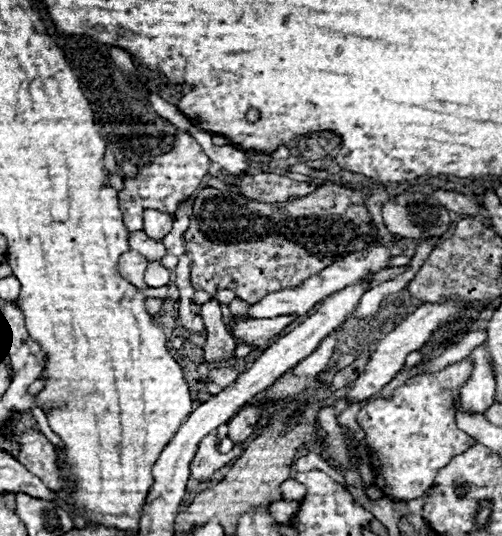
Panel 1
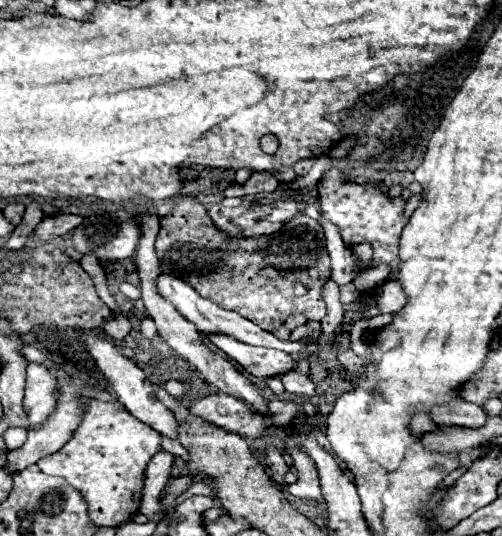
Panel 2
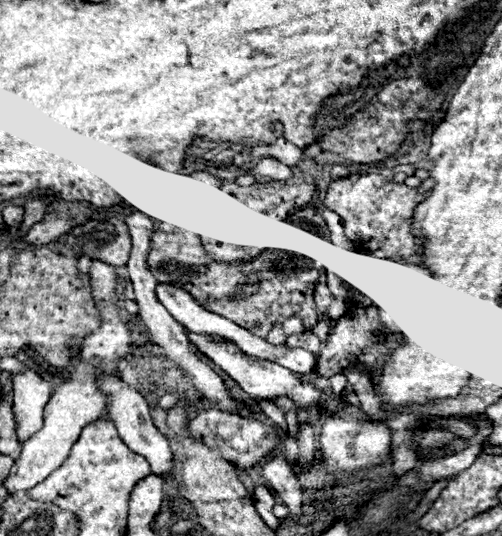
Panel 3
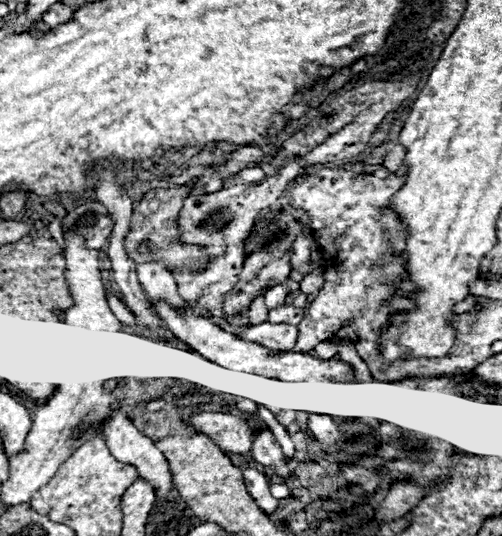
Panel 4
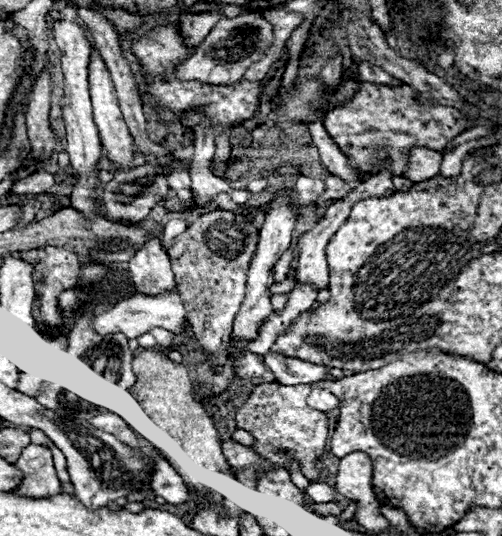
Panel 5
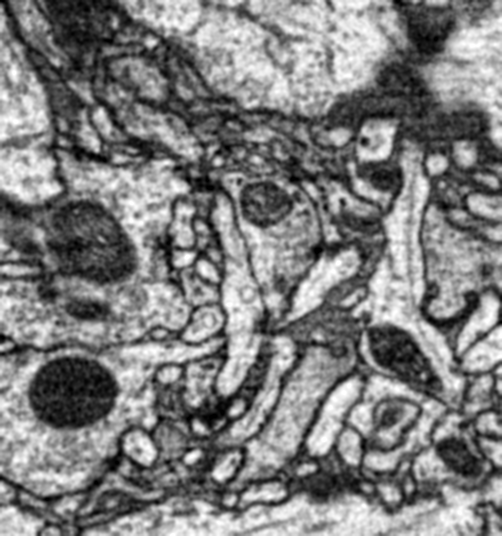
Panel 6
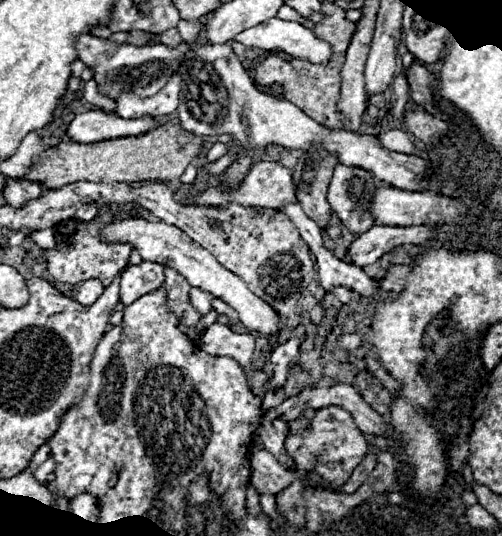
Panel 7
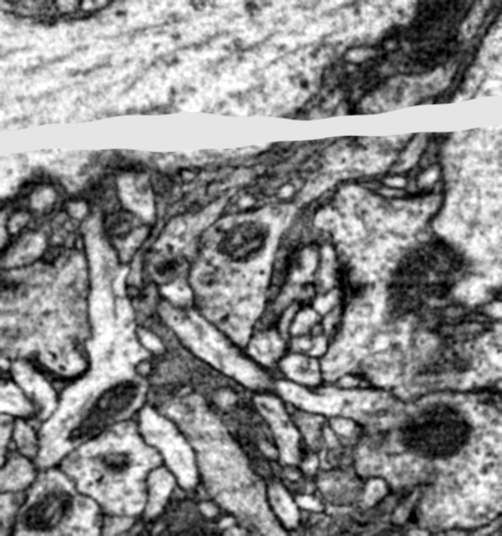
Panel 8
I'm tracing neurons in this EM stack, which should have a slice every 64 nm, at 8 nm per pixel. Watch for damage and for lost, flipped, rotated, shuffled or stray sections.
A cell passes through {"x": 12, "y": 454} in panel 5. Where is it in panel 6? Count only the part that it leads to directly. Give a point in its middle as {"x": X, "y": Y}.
{"x": 477, "y": 399}

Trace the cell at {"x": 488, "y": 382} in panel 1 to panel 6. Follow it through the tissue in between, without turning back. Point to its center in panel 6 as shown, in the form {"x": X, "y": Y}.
{"x": 484, "y": 316}

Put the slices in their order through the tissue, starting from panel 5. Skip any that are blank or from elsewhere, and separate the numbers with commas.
5, 7, 6, 8, 4, 3, 2, 1

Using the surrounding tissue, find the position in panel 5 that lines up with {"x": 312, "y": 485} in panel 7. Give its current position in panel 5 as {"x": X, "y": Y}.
{"x": 410, "y": 118}

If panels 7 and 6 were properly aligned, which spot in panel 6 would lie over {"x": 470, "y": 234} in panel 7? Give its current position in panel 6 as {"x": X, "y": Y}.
{"x": 386, "y": 52}

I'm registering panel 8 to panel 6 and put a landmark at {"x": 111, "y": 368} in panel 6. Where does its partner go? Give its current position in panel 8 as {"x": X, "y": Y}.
{"x": 397, "y": 410}

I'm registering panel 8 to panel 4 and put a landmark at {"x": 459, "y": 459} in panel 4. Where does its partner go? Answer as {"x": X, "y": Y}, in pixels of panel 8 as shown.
{"x": 485, "y": 440}

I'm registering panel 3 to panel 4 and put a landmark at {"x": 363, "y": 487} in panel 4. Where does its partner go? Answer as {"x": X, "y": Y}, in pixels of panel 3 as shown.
{"x": 378, "y": 485}

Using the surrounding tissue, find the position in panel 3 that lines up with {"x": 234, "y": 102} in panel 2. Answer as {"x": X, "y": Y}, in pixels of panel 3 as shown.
{"x": 241, "y": 86}

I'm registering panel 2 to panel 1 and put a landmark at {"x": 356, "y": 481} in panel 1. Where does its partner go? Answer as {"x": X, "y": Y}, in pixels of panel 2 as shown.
{"x": 157, "y": 507}

